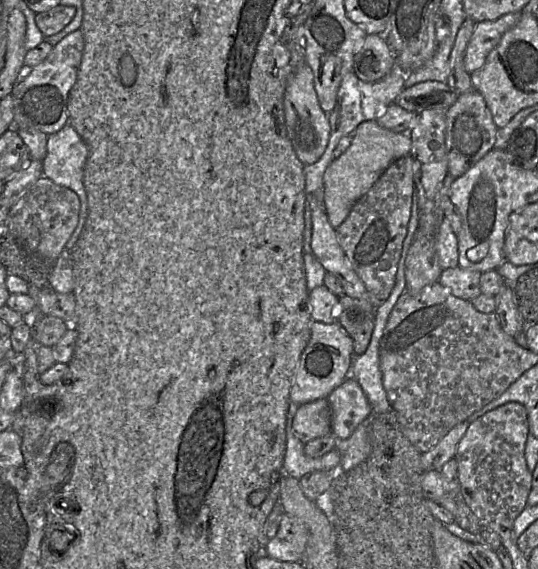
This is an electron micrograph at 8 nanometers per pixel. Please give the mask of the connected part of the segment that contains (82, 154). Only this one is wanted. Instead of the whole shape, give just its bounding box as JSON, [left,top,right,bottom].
[43,123,88,250]

